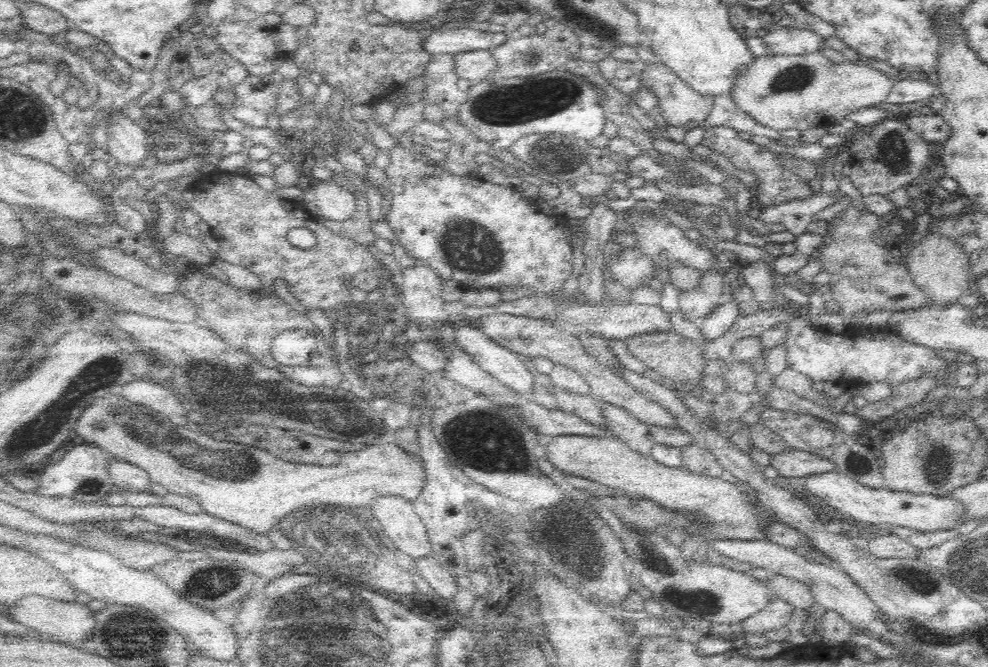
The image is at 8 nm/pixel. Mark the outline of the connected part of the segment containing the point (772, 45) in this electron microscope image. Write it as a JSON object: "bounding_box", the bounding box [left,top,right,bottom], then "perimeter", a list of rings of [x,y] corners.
{"bounding_box":[764,25,825,55],"perimeter":[[[793,25],[772,30],[764,43],[773,54],[803,55],[818,52],[825,39],[808,28]]]}

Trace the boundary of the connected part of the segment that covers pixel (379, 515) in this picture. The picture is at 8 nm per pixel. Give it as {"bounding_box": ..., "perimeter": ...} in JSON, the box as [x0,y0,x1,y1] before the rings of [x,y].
{"bounding_box":[370,494,432,558],"perimeter":[[[386,494],[376,498],[370,506],[386,536],[401,552],[412,558],[430,556],[432,549],[424,524],[413,508],[413,501],[403,496]]]}

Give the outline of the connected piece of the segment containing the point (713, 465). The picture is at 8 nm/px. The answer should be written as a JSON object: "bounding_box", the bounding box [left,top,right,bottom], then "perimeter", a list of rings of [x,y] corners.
{"bounding_box":[679,441,726,477],"perimeter":[[[692,441],[688,446],[679,448],[681,451],[681,460],[683,468],[690,472],[713,477],[726,476],[724,468],[718,462],[718,459],[710,453],[705,447]]]}

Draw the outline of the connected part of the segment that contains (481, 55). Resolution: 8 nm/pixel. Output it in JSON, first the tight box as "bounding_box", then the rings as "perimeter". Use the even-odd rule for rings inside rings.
{"bounding_box":[454,50,496,82],"perimeter":[[[470,50],[454,55],[454,72],[458,78],[481,82],[486,74],[496,68],[496,61],[489,50]]]}

